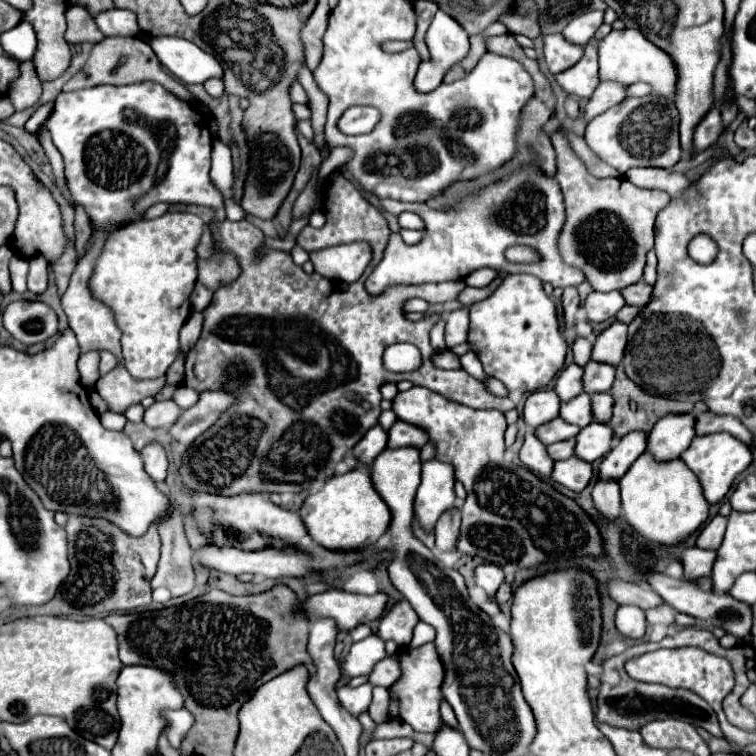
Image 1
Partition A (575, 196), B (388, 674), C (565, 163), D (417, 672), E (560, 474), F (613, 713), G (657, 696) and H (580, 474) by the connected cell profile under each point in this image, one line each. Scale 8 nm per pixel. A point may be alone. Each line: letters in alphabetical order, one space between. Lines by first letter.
A C
B
D
E H
F G

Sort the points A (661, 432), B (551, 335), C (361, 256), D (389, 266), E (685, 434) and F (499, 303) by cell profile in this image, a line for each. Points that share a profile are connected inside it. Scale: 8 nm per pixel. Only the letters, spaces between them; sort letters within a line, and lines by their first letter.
A E
B F
C
D

